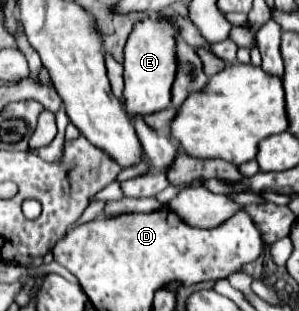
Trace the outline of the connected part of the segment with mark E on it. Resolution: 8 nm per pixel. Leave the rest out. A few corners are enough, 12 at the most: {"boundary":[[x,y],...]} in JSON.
{"boundary":[[137,22],[125,46],[129,116],[171,102],[175,28]]}

